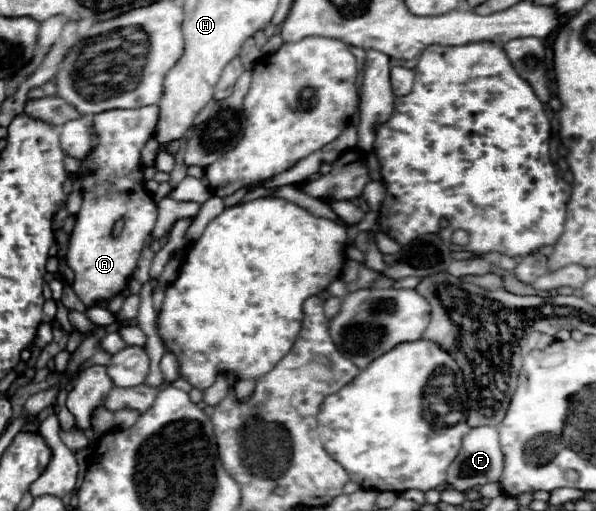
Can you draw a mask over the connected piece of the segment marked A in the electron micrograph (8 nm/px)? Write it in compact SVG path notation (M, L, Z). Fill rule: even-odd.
M158 106L134 110L106 110L94 116L98 146L82 160L82 208L76 214L76 226L70 236L66 264L74 270L74 292L84 306L110 300L124 290L126 280L136 268L144 240L156 224L156 202L144 188L140 152L154 136L158 124ZM116 220L124 220L118 236L112 236Z

